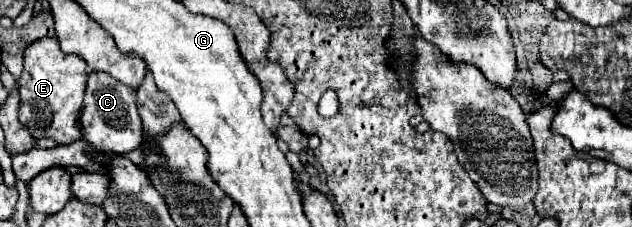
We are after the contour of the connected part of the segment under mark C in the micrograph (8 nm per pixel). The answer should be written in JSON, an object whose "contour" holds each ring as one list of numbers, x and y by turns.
{"contour":[[92,70,88,74,84,108,80,112,82,138,96,152,126,154,142,144,142,120,136,110,136,90,112,78,108,72]]}

